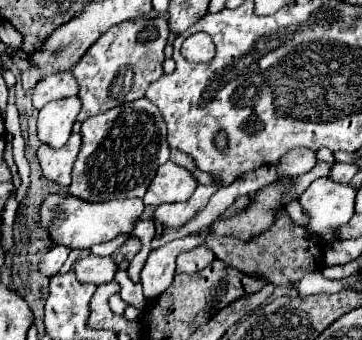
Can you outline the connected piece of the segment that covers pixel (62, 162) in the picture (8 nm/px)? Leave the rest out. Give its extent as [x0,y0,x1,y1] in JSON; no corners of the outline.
[37,131,81,185]

